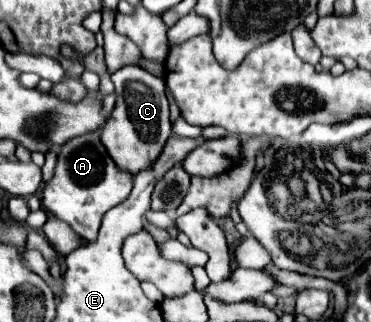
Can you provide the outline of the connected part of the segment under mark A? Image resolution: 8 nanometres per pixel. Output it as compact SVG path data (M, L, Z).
M88 132L60 146L54 176L42 186L42 206L56 218L64 220L76 234L94 242L102 216L126 200L130 190L132 176L128 176L128 172L120 172L120 168L112 164L112 158L100 140L100 132Z

